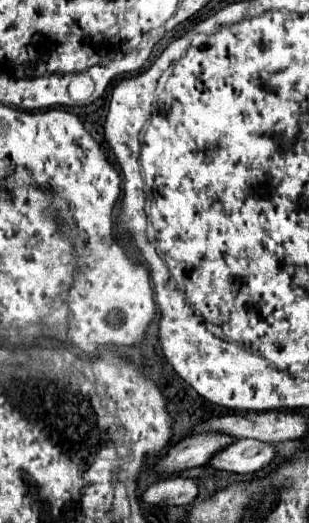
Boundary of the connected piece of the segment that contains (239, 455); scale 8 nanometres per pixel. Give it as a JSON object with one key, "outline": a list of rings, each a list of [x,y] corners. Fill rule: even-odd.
{"outline":[[[241,439],[227,447],[225,451],[219,451],[211,459],[211,467],[231,471],[231,473],[255,473],[259,469],[265,469],[275,459],[277,451],[271,443],[255,441],[255,439]]]}

